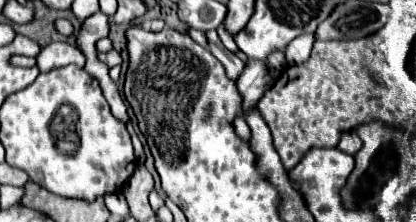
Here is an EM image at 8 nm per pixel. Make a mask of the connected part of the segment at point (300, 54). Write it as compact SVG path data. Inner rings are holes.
M300 35L290 42L285 49L286 61L290 65L302 65L310 57L314 45L314 35Z

